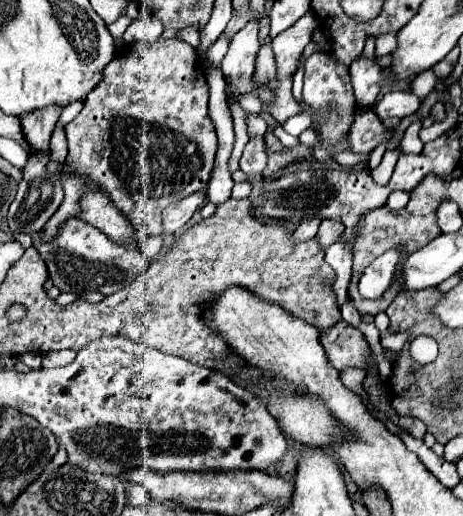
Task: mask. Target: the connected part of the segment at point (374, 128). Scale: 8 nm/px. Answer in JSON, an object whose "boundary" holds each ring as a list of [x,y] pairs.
{"boundary":[[[372,109],[356,111],[356,119],[354,119],[350,135],[348,135],[348,143],[350,143],[352,151],[370,153],[380,143],[386,143],[392,137],[394,137],[394,129],[388,131]]]}

